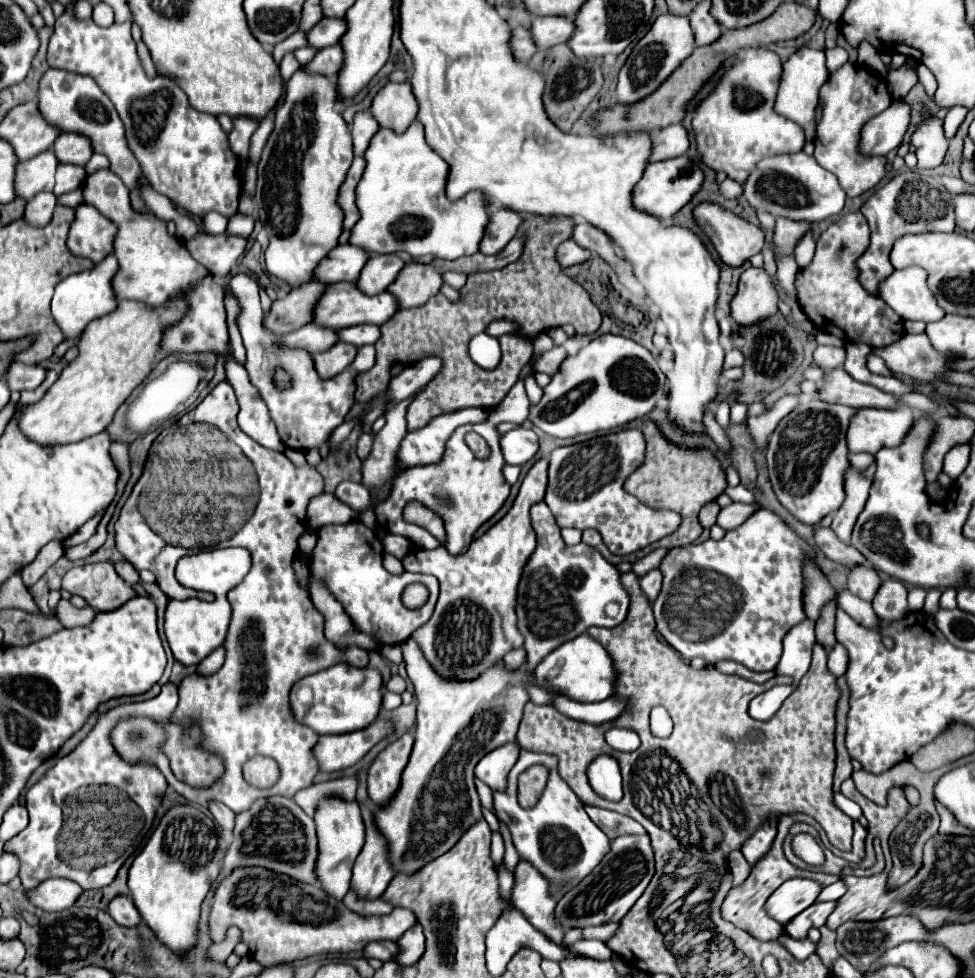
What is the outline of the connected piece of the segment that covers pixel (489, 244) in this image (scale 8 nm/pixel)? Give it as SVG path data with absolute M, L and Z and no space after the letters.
M493 206L489 212L491 222L489 232L485 232L485 240L481 240L481 253L499 254L507 246L507 242L519 232L523 218L519 216L519 212L513 212L505 206Z

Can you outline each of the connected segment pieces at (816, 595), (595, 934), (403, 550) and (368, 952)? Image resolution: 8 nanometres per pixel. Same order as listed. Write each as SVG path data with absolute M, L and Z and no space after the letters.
M813 562L805 566L805 572L809 572L809 592L805 592L805 614L809 620L817 620L825 604L837 602L837 592L833 590L825 574L815 568Z
M603 924L603 926L589 926L583 928L583 938L597 938L597 940L606 941L615 934L619 924Z
M385 534L385 536L381 538L381 544L383 544L383 548L385 548L387 554L397 556L399 560L407 554L407 548L411 546L409 540L405 540L403 536L393 536L393 534Z
M371 942L369 946L365 946L365 956L379 958L381 962L393 960L397 954L399 954L397 942Z

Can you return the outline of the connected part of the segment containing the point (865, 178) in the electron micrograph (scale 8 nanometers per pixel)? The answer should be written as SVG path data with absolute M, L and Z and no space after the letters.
M843 64L821 88L819 92L823 106L823 118L817 126L815 138L815 158L817 162L839 178L839 184L849 198L861 196L863 192L875 188L885 176L885 158L881 156L861 156L859 134L867 120L883 112L891 104L891 94L887 84L871 70L855 64Z

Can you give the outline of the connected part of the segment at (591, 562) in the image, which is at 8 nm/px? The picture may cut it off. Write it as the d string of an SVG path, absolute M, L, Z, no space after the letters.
M537 502L531 508L531 522L537 532L537 550L525 566L517 598L517 618L525 638L527 668L535 668L551 650L585 634L591 626L613 628L621 624L629 608L629 594L621 584L621 572L583 542L567 546L545 502Z

